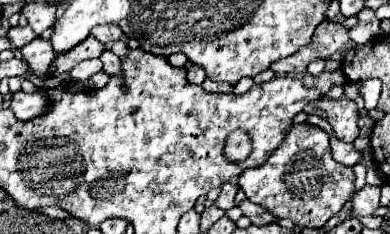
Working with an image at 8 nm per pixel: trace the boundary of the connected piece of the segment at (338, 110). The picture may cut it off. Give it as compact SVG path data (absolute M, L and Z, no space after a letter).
M318 99L312 103L314 107L320 107L328 115L328 123L334 129L334 135L340 141L352 143L358 137L358 107L350 99Z

